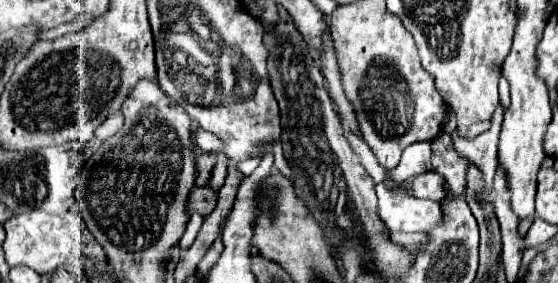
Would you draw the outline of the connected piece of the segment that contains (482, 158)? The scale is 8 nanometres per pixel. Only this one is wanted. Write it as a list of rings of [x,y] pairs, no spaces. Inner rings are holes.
[[[502,107],[496,109],[492,117],[492,127],[490,131],[474,137],[474,139],[464,139],[456,131],[452,131],[452,141],[458,153],[462,157],[472,159],[474,163],[480,165],[484,183],[488,189],[494,187],[494,173],[496,173],[496,155],[498,155],[498,135],[500,135],[500,125],[502,125]]]

